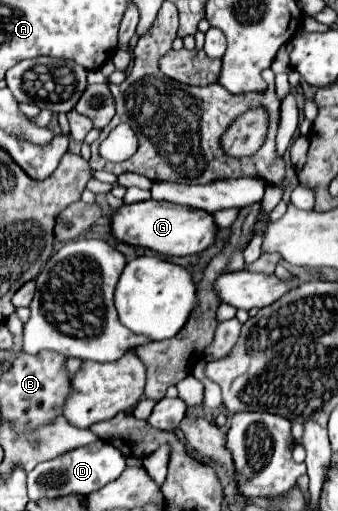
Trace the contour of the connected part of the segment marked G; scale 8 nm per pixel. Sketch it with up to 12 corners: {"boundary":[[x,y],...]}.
{"boundary":[[157,200],[111,216],[119,242],[189,256],[215,242],[209,212]]}

